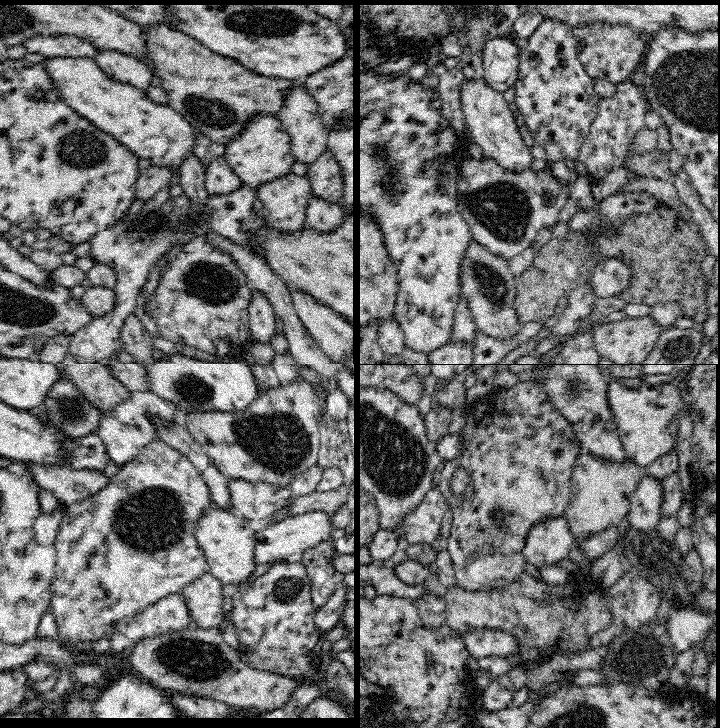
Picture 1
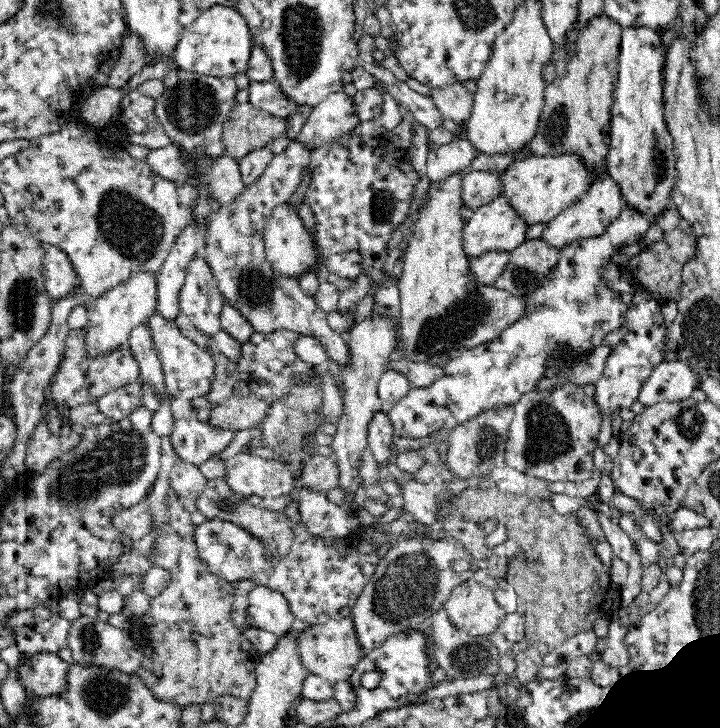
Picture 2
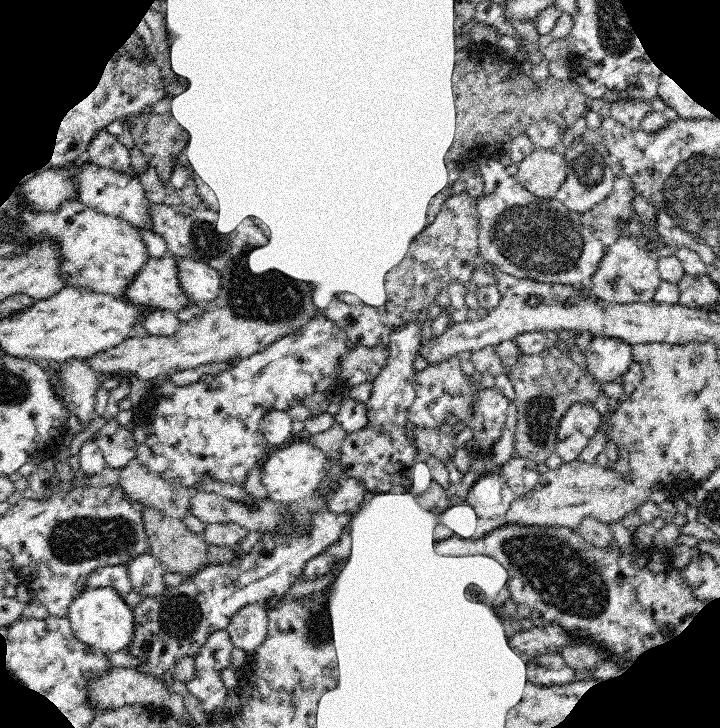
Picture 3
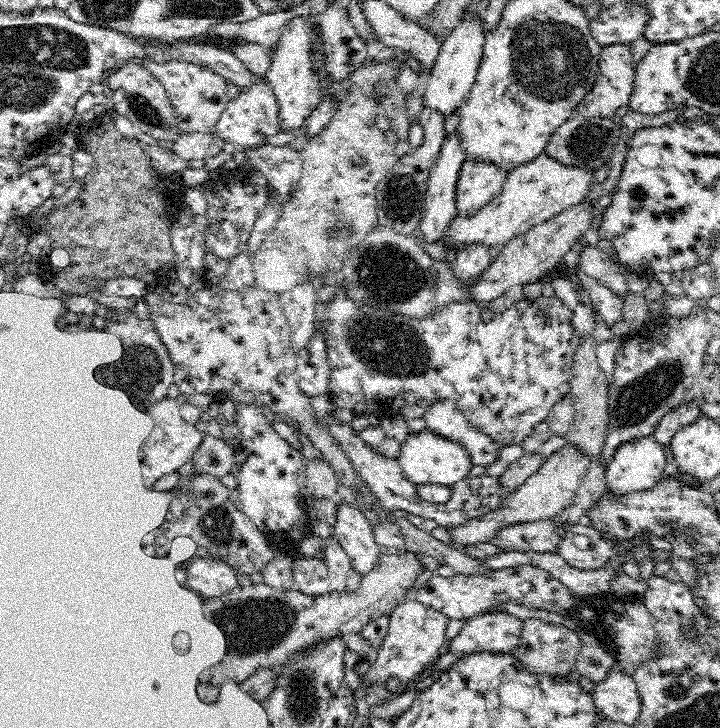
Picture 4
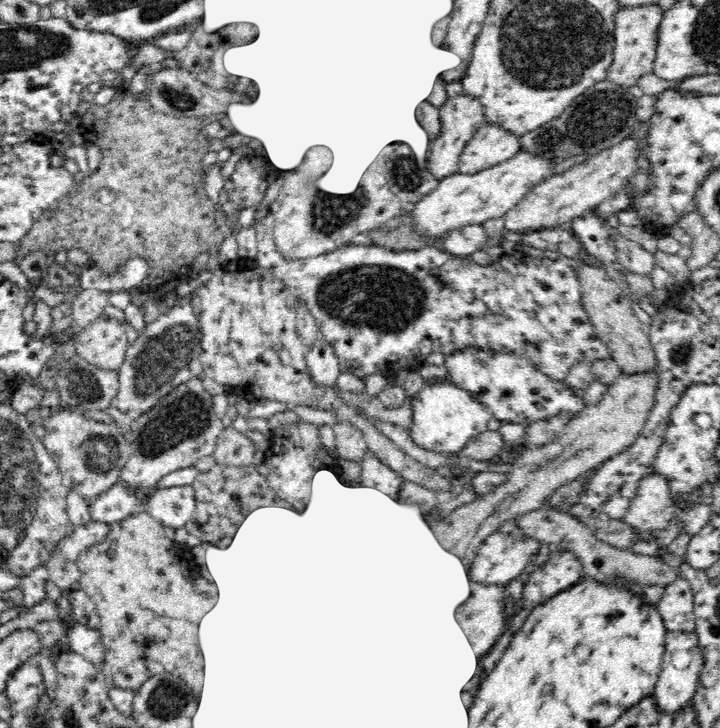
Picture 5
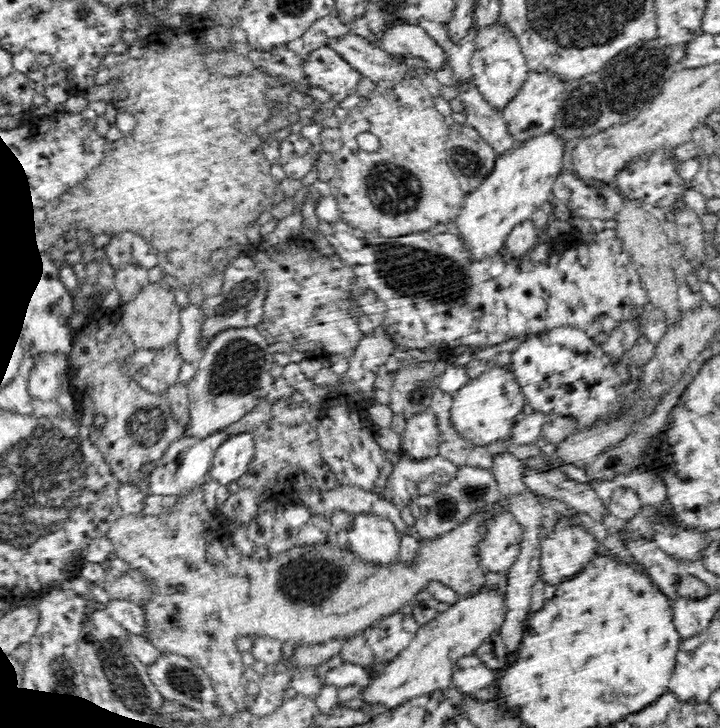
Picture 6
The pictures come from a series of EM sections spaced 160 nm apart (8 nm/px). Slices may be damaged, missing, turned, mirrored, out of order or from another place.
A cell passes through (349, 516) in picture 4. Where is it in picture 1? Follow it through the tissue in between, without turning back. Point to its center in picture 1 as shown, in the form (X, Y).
(280, 540)

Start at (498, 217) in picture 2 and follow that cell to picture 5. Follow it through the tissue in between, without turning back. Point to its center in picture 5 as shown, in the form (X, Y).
(491, 146)

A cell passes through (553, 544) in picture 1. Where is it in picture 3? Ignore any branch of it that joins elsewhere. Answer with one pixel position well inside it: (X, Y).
(607, 359)

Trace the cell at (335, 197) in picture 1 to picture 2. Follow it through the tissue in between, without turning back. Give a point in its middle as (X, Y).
(533, 260)

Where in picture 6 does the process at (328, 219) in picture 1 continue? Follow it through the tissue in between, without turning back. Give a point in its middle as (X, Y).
(500, 70)

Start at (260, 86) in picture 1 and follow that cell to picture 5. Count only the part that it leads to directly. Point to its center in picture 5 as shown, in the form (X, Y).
(636, 32)

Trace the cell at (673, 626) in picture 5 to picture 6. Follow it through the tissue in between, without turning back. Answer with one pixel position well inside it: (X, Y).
(692, 616)

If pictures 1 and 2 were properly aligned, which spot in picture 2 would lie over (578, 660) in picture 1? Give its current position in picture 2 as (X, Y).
(174, 669)

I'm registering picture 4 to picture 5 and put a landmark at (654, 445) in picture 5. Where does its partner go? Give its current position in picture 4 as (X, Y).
(590, 507)

